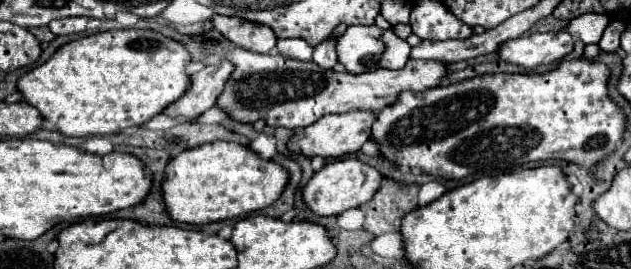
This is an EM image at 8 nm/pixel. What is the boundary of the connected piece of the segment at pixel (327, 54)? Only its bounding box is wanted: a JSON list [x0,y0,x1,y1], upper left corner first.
[312,23,347,69]

